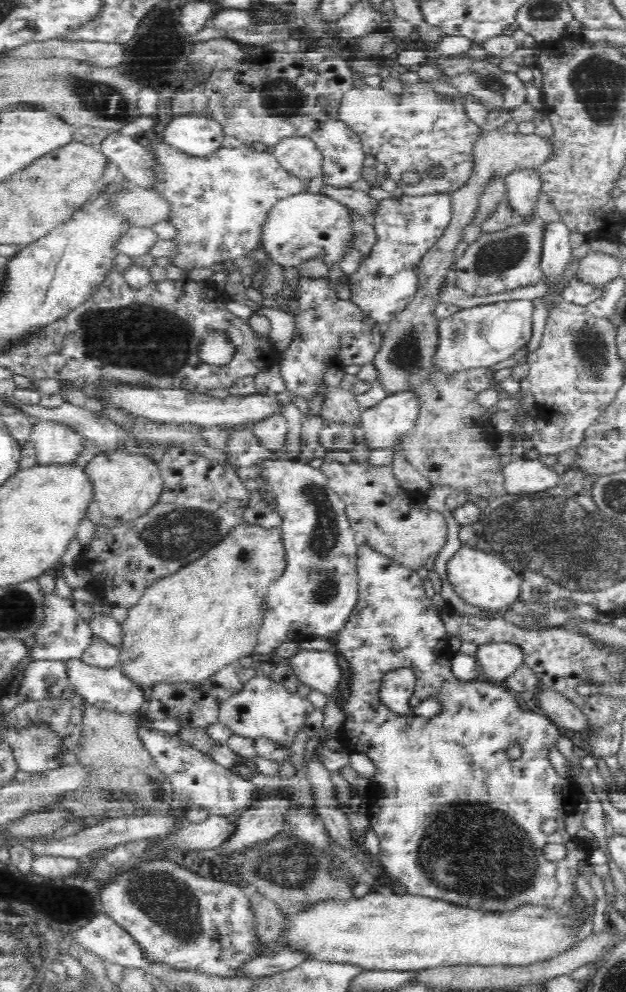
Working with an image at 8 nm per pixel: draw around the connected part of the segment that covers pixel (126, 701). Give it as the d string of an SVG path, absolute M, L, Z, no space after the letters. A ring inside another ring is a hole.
M66 658L62 661L66 666L69 688L75 691L90 704L99 706L102 710L120 713L140 713L146 702L143 690L127 679L116 667L95 667L84 663L81 658Z

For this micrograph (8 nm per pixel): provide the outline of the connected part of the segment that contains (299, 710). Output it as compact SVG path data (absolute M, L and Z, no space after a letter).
M258 671L240 692L221 704L219 722L232 730L234 735L251 739L266 736L286 745L292 743L294 736L303 730L308 717L315 710L308 697L302 698L296 691L288 690L284 685L274 682L270 675Z

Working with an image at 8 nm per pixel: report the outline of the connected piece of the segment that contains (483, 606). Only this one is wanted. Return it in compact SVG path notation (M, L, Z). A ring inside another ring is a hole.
M461 547L447 562L447 578L454 592L470 606L480 608L486 614L511 613L512 604L520 601L522 581L510 565L494 553L481 551L476 548Z

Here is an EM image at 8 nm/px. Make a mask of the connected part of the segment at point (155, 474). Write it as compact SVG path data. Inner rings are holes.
M102 452L86 466L94 482L95 499L88 507L88 519L98 528L120 528L142 518L159 503L164 492L160 469L149 458L138 452Z

